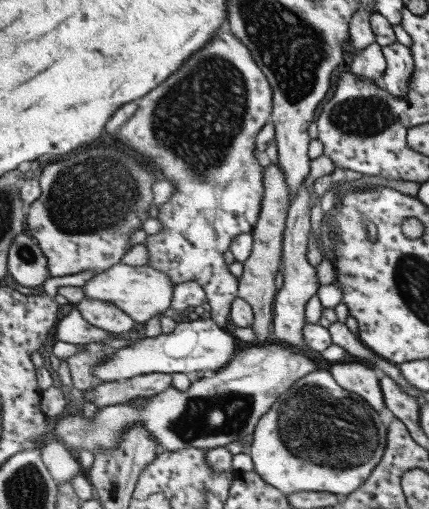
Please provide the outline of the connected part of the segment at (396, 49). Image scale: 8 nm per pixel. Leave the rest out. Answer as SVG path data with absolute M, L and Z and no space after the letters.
M396 42L382 47L381 52L385 59L385 70L379 81L381 88L390 94L390 97L406 98L413 70L413 59L409 48Z

